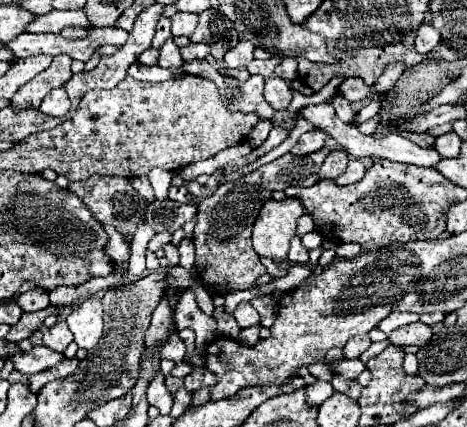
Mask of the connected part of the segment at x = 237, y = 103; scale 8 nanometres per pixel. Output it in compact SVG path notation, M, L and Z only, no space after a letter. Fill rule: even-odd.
M251 76L247 82L237 82L231 78L223 78L219 84L225 102L235 106L241 112L255 112L260 119L272 120L275 110L263 96L265 79L261 76Z

